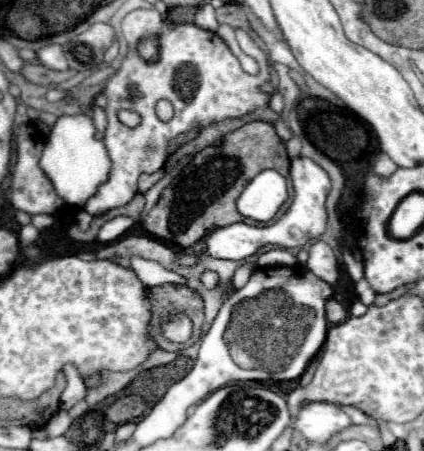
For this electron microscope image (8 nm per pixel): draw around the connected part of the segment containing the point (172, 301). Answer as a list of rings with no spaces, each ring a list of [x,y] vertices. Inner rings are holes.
[[[163,285],[163,287],[153,287],[151,289],[151,299],[153,299],[153,321],[151,321],[151,337],[157,341],[157,345],[165,351],[183,351],[191,347],[199,337],[201,337],[201,327],[203,327],[203,299],[189,287],[183,285]],[[173,313],[183,313],[193,321],[193,335],[185,343],[169,343],[161,335],[159,327],[161,317],[173,315]]]

